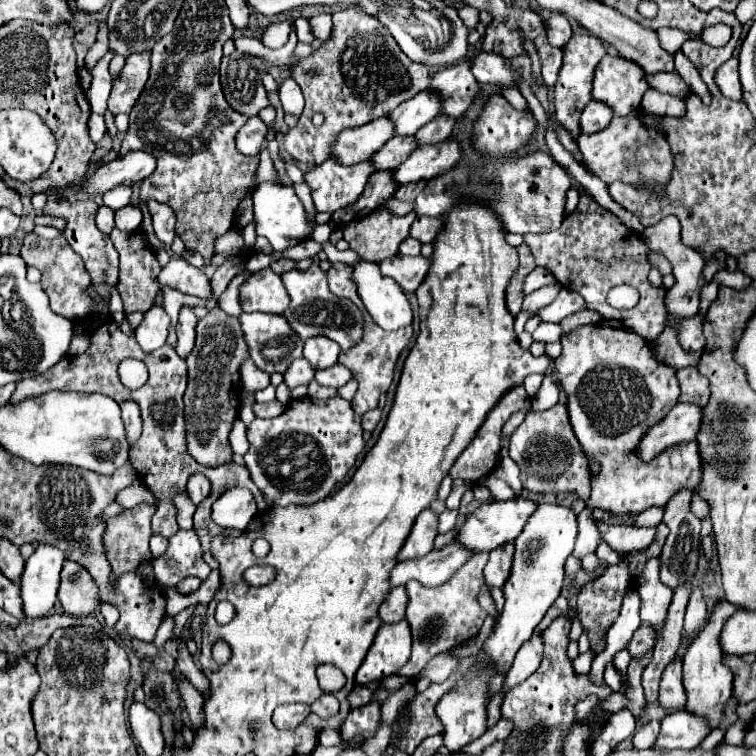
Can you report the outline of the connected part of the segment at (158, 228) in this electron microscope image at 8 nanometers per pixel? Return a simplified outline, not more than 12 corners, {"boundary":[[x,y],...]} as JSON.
{"boundary":[[146,201],[156,237],[170,245],[174,211],[158,201]]}

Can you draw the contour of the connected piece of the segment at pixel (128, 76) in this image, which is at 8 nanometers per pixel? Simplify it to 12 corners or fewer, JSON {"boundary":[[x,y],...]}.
{"boundary":[[150,51],[130,55],[108,107],[130,113],[150,71]]}

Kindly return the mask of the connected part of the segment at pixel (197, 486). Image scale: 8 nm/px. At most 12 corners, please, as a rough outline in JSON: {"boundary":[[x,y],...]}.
{"boundary":[[191,475],[187,494],[197,506],[210,493],[204,475]]}

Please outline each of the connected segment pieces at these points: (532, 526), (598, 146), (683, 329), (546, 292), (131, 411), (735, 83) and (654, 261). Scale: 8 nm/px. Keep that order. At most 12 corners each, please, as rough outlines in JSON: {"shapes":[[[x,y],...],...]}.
{"shapes":[[[536,505],[514,541],[506,603],[484,643],[490,667],[516,651],[560,595],[576,513]],[[636,113],[576,139],[582,165],[604,183],[662,193],[668,141]],[[702,317],[680,323],[678,339],[684,351],[704,349]],[[558,283],[536,289],[524,297],[524,309],[538,315],[538,309],[556,299]],[[124,401],[122,421],[128,443],[134,447],[142,431],[140,409]],[[738,59],[716,71],[716,85],[728,99],[742,99]],[[649,251],[651,267],[662,276],[671,274],[672,266],[665,256]]]}

